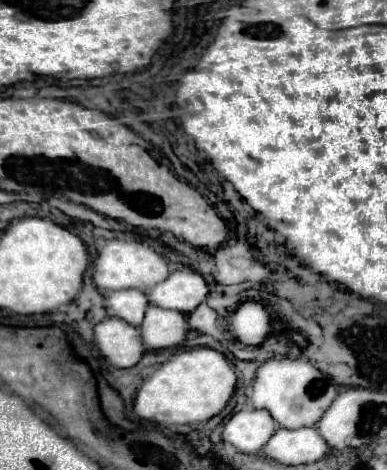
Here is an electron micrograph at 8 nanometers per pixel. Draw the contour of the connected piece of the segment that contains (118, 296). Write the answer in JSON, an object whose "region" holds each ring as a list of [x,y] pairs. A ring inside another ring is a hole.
{"region":[[[128,288],[106,294],[106,310],[108,316],[116,316],[126,320],[132,326],[140,326],[144,320],[144,312],[148,308],[148,296],[142,290]]]}

